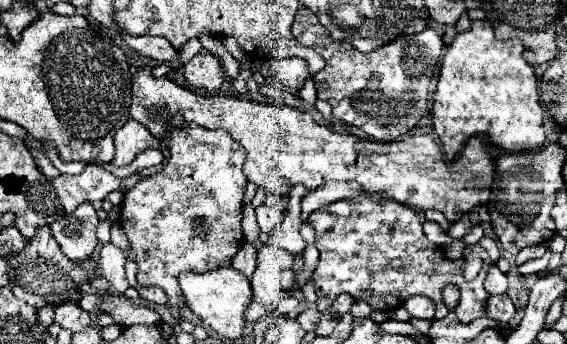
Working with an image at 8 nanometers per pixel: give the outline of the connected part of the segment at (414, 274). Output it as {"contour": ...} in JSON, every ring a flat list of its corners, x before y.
{"contour":[[364,201,362,213,354,217,340,217,326,211,314,211,308,217,316,231,316,247,320,251,320,263,314,271,314,291,318,293,316,307,326,311,340,293,352,295,356,301,366,301,372,309,392,311,406,303,412,295,426,295,436,303,436,317,450,313,442,305,442,287,456,283,460,301,454,309,460,323,472,323,484,315,484,307,490,295,484,289,484,279,492,265,487,252,476,243,468,245,466,251,474,251,483,257,483,267,474,281,467,282,462,274,462,257,450,261,442,247,432,245,424,234,420,218,410,207,398,203,370,203]]}

